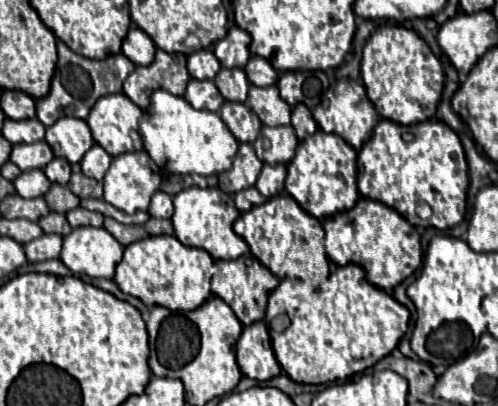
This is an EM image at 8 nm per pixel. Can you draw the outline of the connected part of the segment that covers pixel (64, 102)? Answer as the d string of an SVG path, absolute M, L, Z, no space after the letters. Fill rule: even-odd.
M57 41L57 53L59 53L59 61L51 81L51 89L45 97L37 99L37 119L45 127L53 125L59 117L65 117L65 115L85 119L91 107L95 105L95 101L103 95L119 93L125 77L135 69L135 65L123 53L109 55L105 59L87 59L73 53L63 41Z

